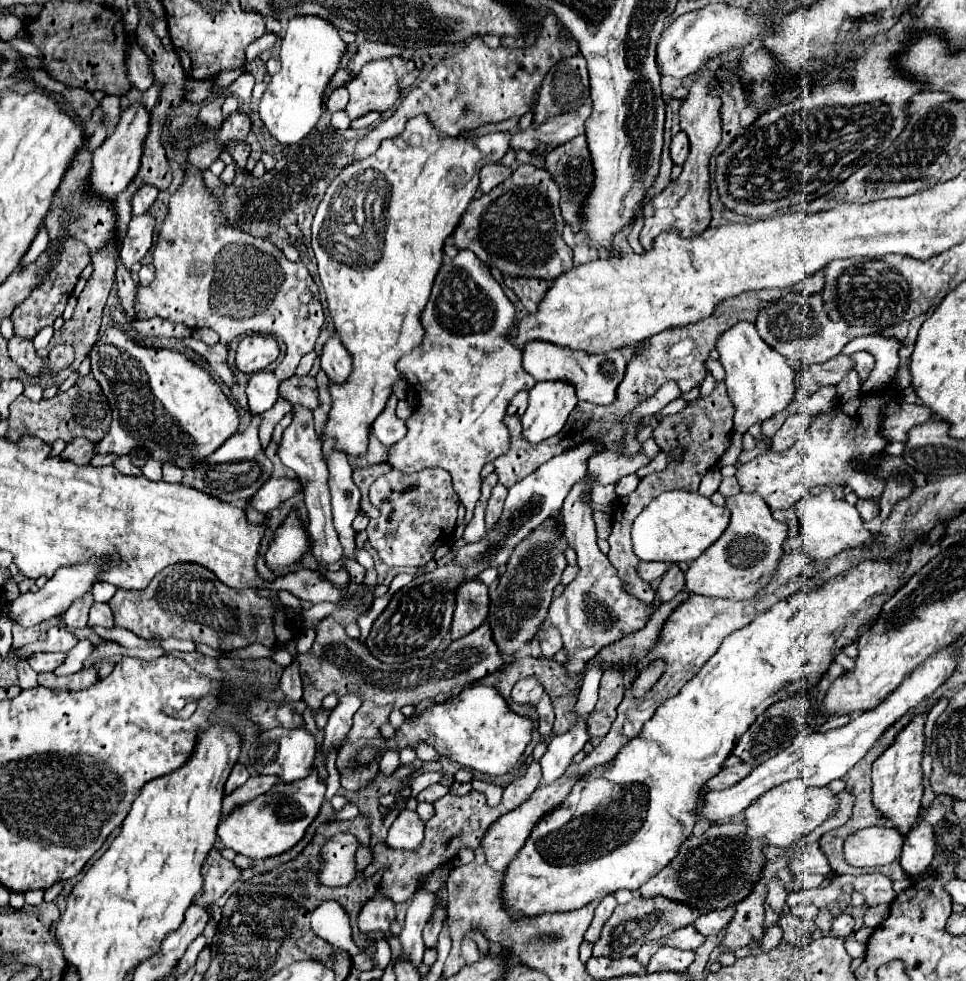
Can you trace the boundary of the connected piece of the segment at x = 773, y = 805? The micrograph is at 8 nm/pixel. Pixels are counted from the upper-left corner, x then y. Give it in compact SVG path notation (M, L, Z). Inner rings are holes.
M792 779L788 783L782 783L766 791L750 807L746 807L746 811L742 813L742 823L746 825L746 837L764 839L770 845L786 847L796 839L808 835L822 821L826 821L828 815L832 815L832 811L836 809L836 803L838 799L830 789L806 787L802 779Z

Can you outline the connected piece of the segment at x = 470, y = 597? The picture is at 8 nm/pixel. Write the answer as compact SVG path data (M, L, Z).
M464 581L456 589L456 609L452 617L452 625L448 631L448 641L468 635L476 627L480 627L488 615L490 599L488 587L480 581Z

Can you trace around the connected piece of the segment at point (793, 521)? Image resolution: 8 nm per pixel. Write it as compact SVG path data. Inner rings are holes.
M792 507L784 510L774 511L772 515L777 521L786 523L786 525L788 525L788 529L798 529L796 511L794 511Z

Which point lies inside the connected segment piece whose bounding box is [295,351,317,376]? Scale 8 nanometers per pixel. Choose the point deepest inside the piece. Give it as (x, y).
(306, 363)

